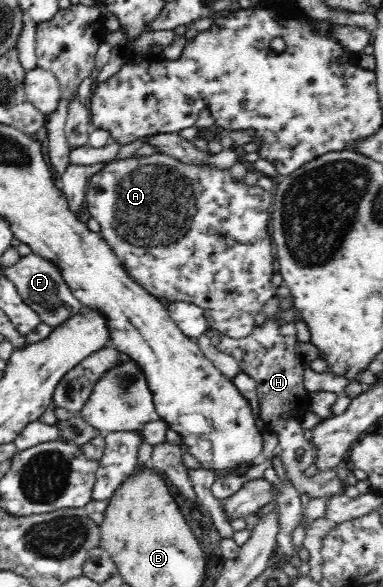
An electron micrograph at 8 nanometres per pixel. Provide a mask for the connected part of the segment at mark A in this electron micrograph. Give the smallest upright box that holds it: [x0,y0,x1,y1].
[85,152,276,339]

